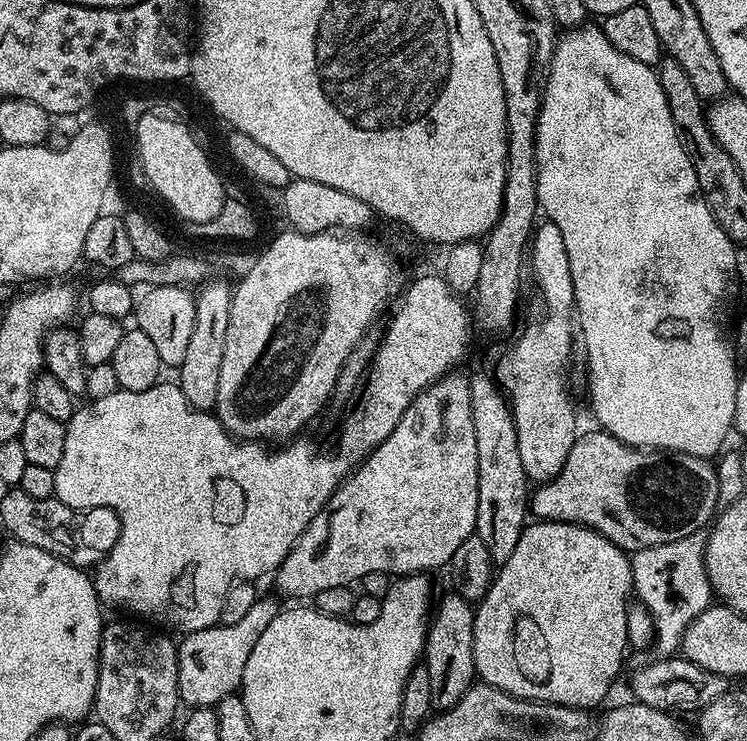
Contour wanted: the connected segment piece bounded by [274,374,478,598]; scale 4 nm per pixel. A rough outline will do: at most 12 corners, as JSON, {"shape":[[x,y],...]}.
{"shape":[[449,374],[274,573],[314,598],[451,565],[476,530],[469,377]]}

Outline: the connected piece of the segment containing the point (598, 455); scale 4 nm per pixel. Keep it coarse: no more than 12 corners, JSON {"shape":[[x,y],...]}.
{"shape":[[603,430],[531,493],[537,521],[631,554],[709,527],[703,456],[653,454]]}

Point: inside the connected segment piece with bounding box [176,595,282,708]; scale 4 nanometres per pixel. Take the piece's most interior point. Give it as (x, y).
(211, 662)

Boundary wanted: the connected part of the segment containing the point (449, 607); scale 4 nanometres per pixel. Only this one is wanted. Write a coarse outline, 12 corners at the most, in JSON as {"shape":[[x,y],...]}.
{"shape":[[435,601],[422,663],[432,707],[453,708],[477,679],[473,605]]}

